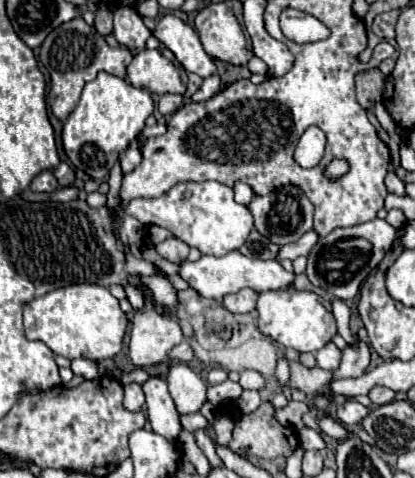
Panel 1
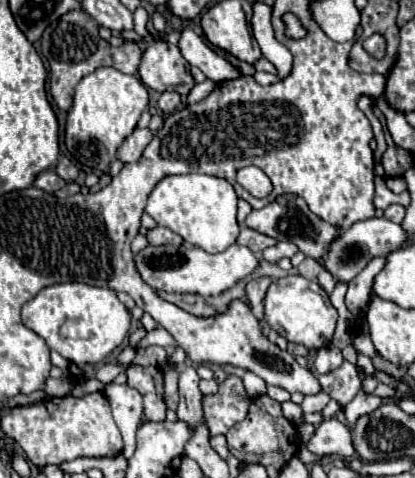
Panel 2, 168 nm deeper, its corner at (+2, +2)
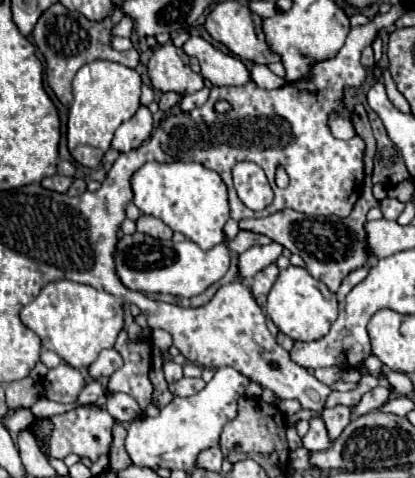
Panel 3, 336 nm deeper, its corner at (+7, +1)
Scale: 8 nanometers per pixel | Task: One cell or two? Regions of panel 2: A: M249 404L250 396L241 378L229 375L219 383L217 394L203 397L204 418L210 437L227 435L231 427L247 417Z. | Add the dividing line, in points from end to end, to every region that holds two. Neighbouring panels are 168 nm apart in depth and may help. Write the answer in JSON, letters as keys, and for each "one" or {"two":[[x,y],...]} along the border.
{"A":"one"}

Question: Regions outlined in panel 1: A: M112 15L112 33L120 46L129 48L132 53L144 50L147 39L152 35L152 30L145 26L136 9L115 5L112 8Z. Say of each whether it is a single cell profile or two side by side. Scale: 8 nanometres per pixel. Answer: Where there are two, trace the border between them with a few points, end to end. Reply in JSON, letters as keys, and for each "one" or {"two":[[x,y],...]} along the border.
{"A":"one"}

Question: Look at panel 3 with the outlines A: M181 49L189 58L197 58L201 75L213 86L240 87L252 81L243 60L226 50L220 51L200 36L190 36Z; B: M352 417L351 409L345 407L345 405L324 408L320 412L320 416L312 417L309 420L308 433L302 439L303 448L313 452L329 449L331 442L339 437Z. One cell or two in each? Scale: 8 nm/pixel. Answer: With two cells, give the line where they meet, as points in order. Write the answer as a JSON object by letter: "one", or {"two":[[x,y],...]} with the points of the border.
{"A":"one","B":{"two":[[319,416],[325,426],[327,437],[331,441]]}}

